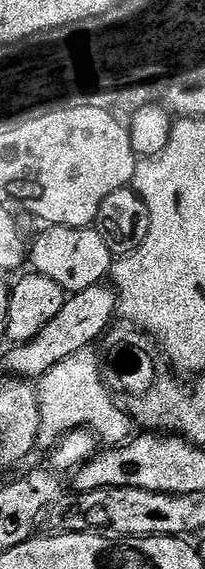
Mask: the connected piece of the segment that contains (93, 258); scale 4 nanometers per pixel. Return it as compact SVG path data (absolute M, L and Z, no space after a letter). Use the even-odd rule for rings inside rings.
M48 225L43 228L45 231L37 237L36 240L31 240L30 243L30 267L32 263L31 270L37 275L42 277L50 277L50 281L56 282L58 285L62 285L62 289L69 293L73 291L81 291L82 289L90 289L91 287L99 287L109 278L110 272L112 270L112 265L114 262L114 256L110 253L110 249L106 249L106 241L102 241L100 234L96 232L95 226L90 227L58 227L55 225Z

